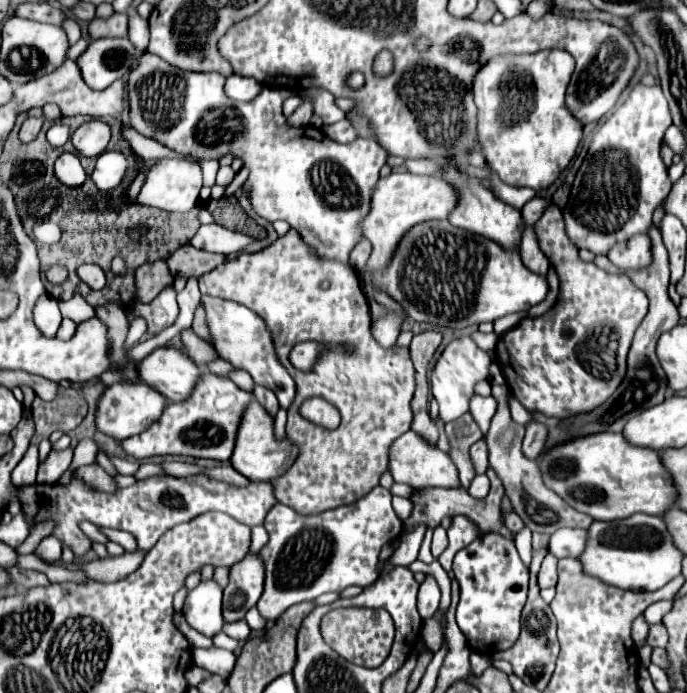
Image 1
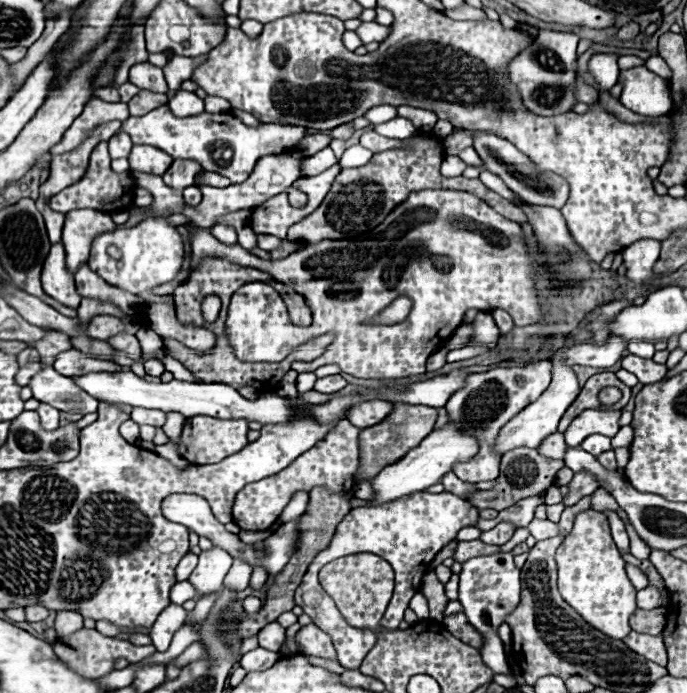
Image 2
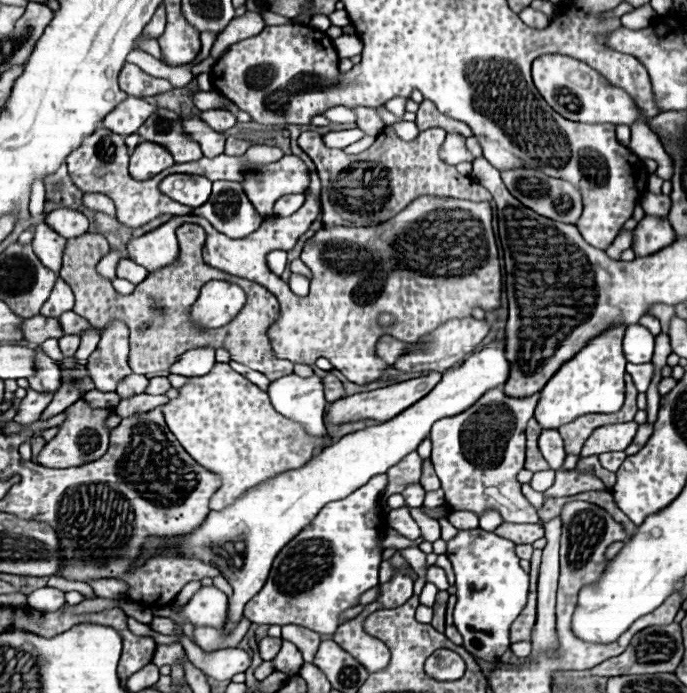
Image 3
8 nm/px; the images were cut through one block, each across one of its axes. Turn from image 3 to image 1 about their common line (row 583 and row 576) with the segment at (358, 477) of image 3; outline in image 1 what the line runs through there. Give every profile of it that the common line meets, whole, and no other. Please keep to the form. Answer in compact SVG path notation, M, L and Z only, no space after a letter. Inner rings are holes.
M248 554L230 568L230 582L224 588L224 620L236 622L256 606L264 590L264 560L260 554Z

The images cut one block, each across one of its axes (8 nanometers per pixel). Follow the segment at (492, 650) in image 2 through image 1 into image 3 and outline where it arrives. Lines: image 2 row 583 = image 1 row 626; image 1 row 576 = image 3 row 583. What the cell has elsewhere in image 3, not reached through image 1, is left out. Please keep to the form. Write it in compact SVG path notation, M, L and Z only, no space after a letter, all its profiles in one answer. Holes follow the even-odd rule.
M480 528L460 530L450 540L446 556L452 562L458 588L454 626L464 636L464 648L472 656L494 664L508 650L510 624L526 606L528 574L520 568L520 558L510 540L502 540L500 536L494 536L494 532L484 532Z

